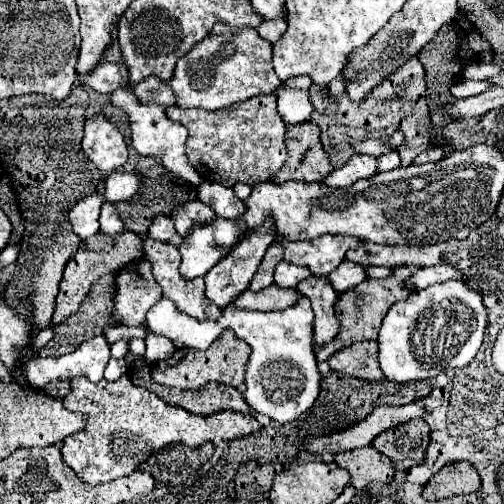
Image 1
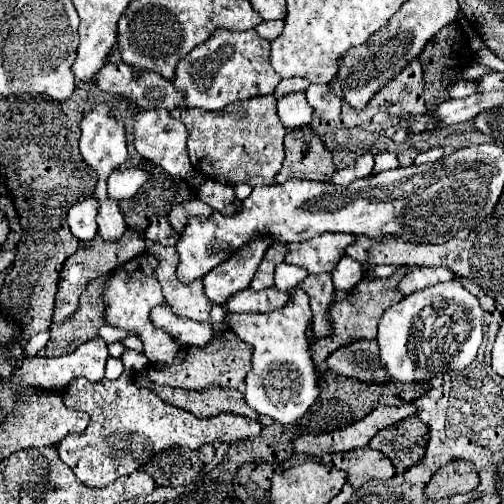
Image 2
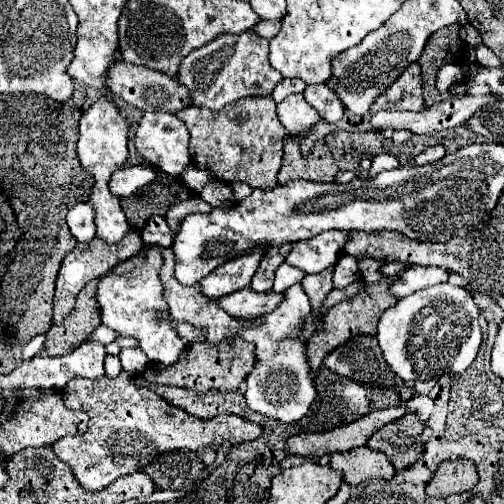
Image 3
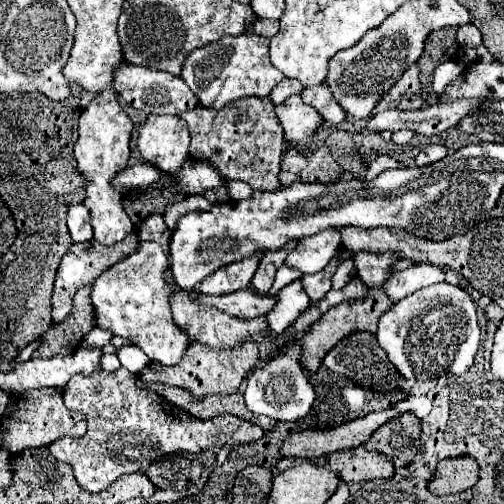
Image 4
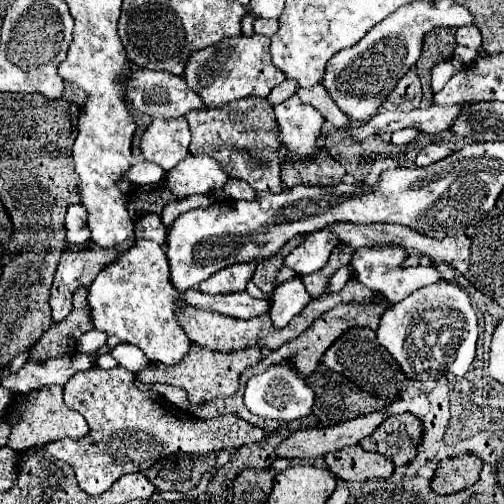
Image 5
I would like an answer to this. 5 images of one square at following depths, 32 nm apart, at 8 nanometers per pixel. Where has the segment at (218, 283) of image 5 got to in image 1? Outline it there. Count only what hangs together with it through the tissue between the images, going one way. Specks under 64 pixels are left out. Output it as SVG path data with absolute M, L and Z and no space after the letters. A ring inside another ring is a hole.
M268 220L264 224L264 228L260 228L260 232L252 232L252 236L248 240L244 240L244 244L240 244L240 248L236 248L236 252L232 252L232 256L226 256L224 260L220 260L220 264L216 264L216 268L212 268L212 272L208 272L208 276L204 276L206 282L206 296L218 306L218 308L226 308L234 296L238 296L240 292L244 292L254 276L254 272L258 270L266 248L274 242L274 232L272 232L272 222Z

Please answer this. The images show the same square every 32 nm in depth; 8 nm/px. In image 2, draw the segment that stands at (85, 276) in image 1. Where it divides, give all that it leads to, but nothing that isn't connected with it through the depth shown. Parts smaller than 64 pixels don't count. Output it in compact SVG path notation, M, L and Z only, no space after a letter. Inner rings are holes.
M128 230L118 242L108 244L106 240L100 240L100 236L92 238L90 242L80 242L80 248L70 254L60 270L60 280L58 280L58 292L56 292L56 300L54 300L54 324L60 324L66 316L70 316L76 306L78 306L78 296L84 292L86 284L94 278L100 278L108 272L112 272L112 268L116 268L118 264L124 264L136 256L140 256L146 248L146 242L142 240L142 236L134 230Z

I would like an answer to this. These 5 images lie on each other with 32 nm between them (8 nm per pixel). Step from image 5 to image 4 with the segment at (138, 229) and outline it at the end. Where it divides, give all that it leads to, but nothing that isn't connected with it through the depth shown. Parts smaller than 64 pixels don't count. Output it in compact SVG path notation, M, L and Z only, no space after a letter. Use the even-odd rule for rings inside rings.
M152 214L148 218L144 218L138 228L136 228L136 234L140 240L152 240L152 242L158 242L160 246L168 246L168 226L164 224L162 216L158 214Z

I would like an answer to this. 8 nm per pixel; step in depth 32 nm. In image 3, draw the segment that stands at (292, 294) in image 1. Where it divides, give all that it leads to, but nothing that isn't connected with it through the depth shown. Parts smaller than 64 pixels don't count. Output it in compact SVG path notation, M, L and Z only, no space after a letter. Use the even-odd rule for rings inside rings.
M244 288L240 292L234 292L216 300L208 298L208 302L220 306L234 318L258 318L272 312L282 302L282 294L254 292L252 288Z

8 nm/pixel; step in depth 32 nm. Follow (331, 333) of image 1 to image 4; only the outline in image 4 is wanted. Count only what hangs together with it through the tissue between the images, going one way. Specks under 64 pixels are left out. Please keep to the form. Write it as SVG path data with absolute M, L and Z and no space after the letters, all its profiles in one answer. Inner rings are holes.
M340 250L340 252L334 254L332 262L330 262L322 272L316 272L316 274L310 274L310 276L304 276L304 278L302 278L304 290L306 290L306 294L310 296L312 302L320 300L320 298L330 290L330 286L332 286L330 280L332 280L332 276L334 276L336 268L338 268L344 260L348 260L348 258L350 258L350 252L348 252L348 250Z

